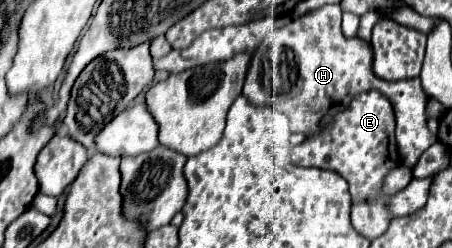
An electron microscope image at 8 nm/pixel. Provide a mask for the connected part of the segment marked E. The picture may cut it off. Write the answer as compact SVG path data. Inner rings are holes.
M375 90L363 92L355 96L347 112L339 114L327 132L311 136L303 144L295 146L291 160L301 166L339 172L347 180L351 198L355 202L371 202L375 198L383 198L383 180L393 168L399 168L403 164L393 138L393 130L395 118L391 114L389 100Z

